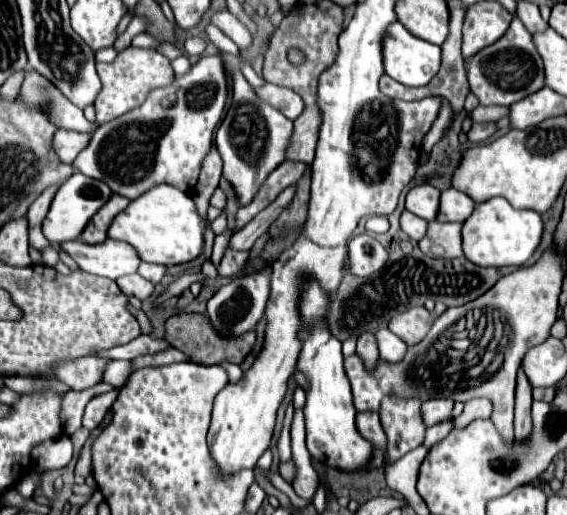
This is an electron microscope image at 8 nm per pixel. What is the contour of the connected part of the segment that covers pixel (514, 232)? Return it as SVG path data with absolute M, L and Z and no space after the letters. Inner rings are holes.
M504 198L476 204L474 216L464 222L464 256L478 266L524 266L540 246L544 232L542 216L534 210L516 210Z

